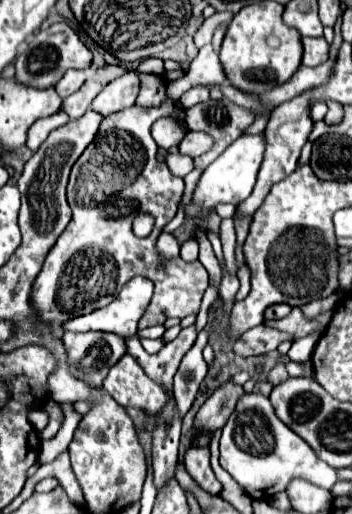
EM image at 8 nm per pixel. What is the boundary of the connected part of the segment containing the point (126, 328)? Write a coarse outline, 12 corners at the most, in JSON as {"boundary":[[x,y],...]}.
{"boundary":[[135,276],[109,306],[67,320],[63,330],[137,332],[153,282]]}

